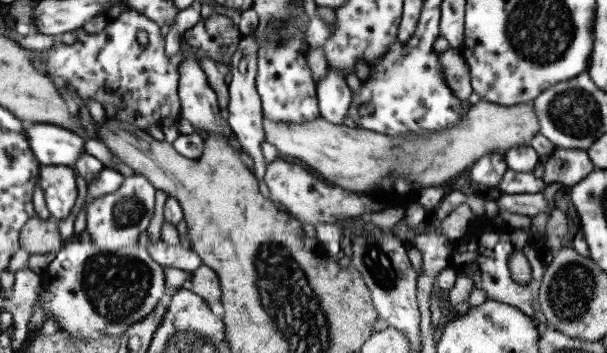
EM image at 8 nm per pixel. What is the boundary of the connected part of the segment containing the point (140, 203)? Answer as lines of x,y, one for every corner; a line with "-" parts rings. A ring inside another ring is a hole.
139,173
124,176
121,185
108,195
93,198
90,204
84,205
85,231
91,236
92,242
98,249
114,252
120,247
137,244
140,232
144,232
153,215
154,192
156,189

